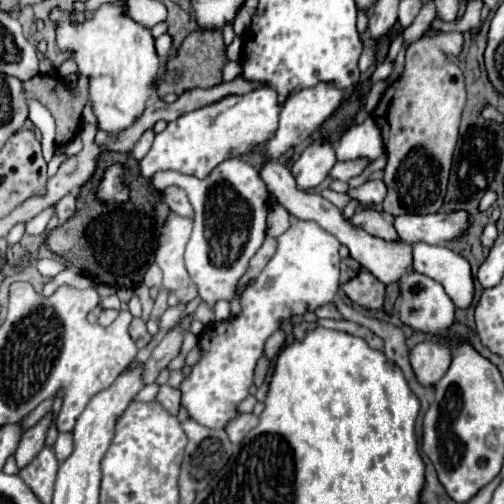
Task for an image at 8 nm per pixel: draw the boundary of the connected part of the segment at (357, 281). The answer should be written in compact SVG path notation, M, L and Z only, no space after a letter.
M360 268L360 272L350 278L342 290L350 302L366 310L380 310L384 304L384 284L378 282L366 268Z

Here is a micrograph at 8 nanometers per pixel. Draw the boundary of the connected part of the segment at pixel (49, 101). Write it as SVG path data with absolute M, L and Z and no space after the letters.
M36 74L32 80L24 82L24 90L30 96L38 98L52 112L52 116L56 118L56 144L66 144L80 132L80 128L82 128L82 110L88 104L88 78L80 76L76 92L70 92L62 84L62 78L50 76L50 74Z

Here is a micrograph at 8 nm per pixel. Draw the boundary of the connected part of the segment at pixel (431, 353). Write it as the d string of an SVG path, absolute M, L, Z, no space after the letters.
M422 342L410 350L410 364L422 386L434 386L450 366L450 350L438 342Z

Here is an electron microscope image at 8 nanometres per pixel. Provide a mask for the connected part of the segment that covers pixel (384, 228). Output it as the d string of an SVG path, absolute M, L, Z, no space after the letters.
M358 208L356 214L350 218L350 222L362 230L366 230L368 234L374 234L378 238L384 240L396 240L396 228L392 226L392 222L388 218L384 218L378 210L374 208Z

